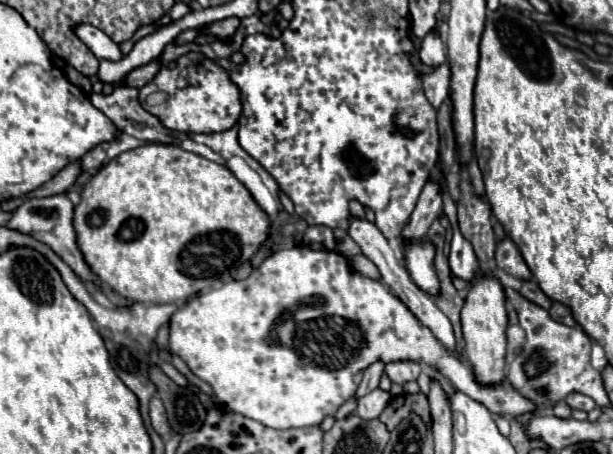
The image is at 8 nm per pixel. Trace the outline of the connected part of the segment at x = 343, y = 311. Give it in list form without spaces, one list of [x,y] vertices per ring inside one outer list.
[[[294,247],[294,249],[282,249],[282,251],[276,251],[272,253],[270,257],[266,257],[262,261],[260,267],[256,267],[246,279],[242,281],[230,281],[226,283],[224,287],[220,289],[214,289],[214,291],[208,291],[204,295],[198,295],[194,297],[186,307],[182,307],[180,311],[176,311],[170,319],[170,339],[168,339],[168,349],[178,355],[188,367],[190,371],[206,381],[212,391],[214,391],[214,397],[226,405],[228,409],[236,411],[236,413],[244,413],[244,417],[252,417],[254,421],[260,421],[262,425],[268,425],[268,427],[274,427],[274,429],[288,429],[288,427],[304,427],[304,425],[318,425],[322,423],[322,419],[326,415],[334,415],[338,411],[338,407],[348,401],[358,385],[360,385],[360,377],[372,361],[376,361],[376,357],[384,357],[384,363],[388,361],[400,361],[400,359],[408,359],[408,361],[420,361],[436,371],[440,371],[444,377],[448,377],[452,381],[452,385],[466,393],[468,397],[472,397],[474,401],[480,401],[484,407],[488,407],[490,413],[498,413],[498,415],[510,415],[510,417],[516,417],[516,415],[522,415],[522,413],[528,413],[528,411],[534,411],[536,405],[532,405],[532,401],[528,401],[526,397],[522,397],[518,391],[514,389],[506,389],[504,385],[480,385],[476,379],[474,379],[474,373],[470,369],[470,365],[466,365],[464,361],[460,361],[458,357],[454,357],[452,353],[448,353],[444,349],[444,345],[440,341],[436,341],[436,337],[432,337],[432,333],[428,333],[428,329],[424,329],[424,325],[420,325],[420,321],[416,321],[416,317],[412,317],[410,309],[398,299],[394,297],[380,281],[372,281],[368,277],[362,277],[360,273],[356,273],[348,259],[344,255],[340,255],[338,251],[316,251],[316,249],[310,249],[310,247]]]

